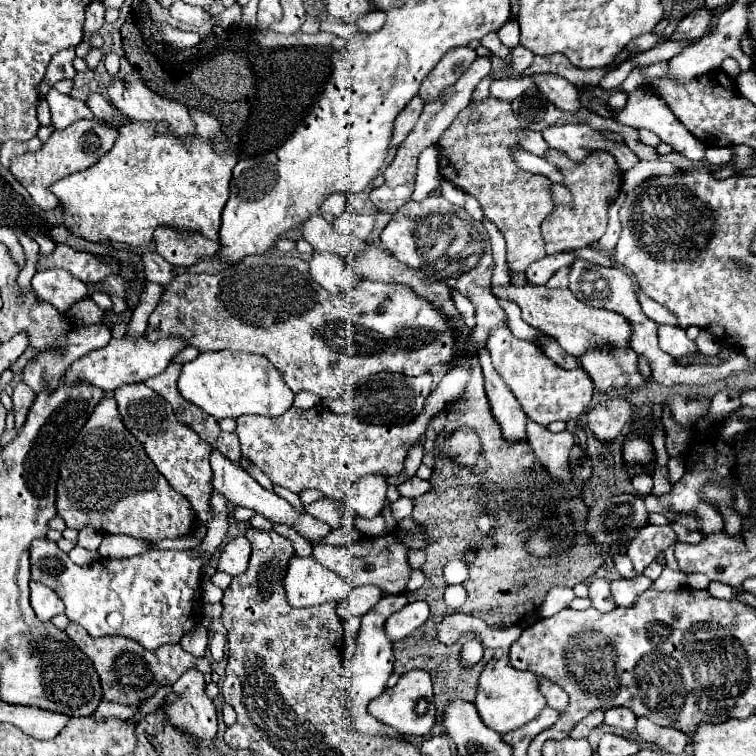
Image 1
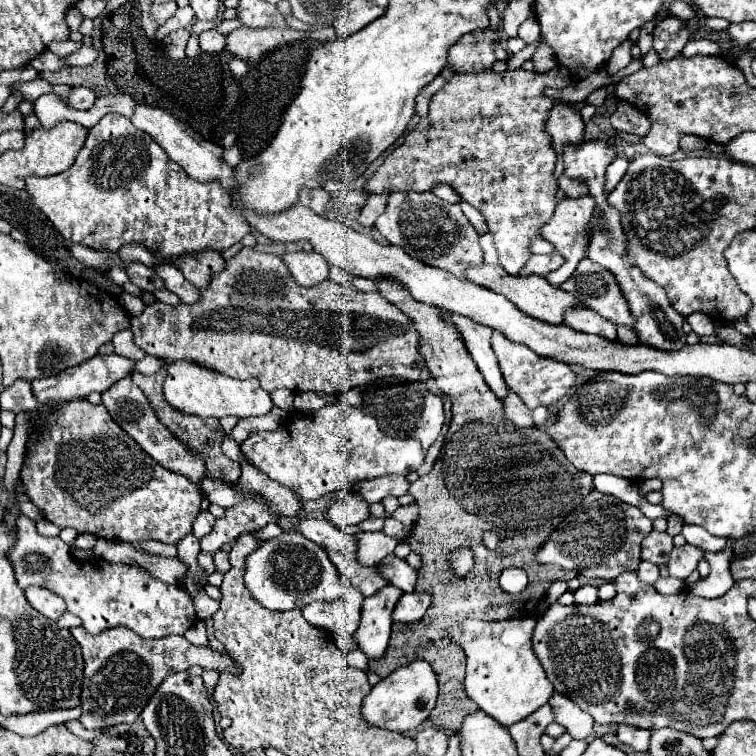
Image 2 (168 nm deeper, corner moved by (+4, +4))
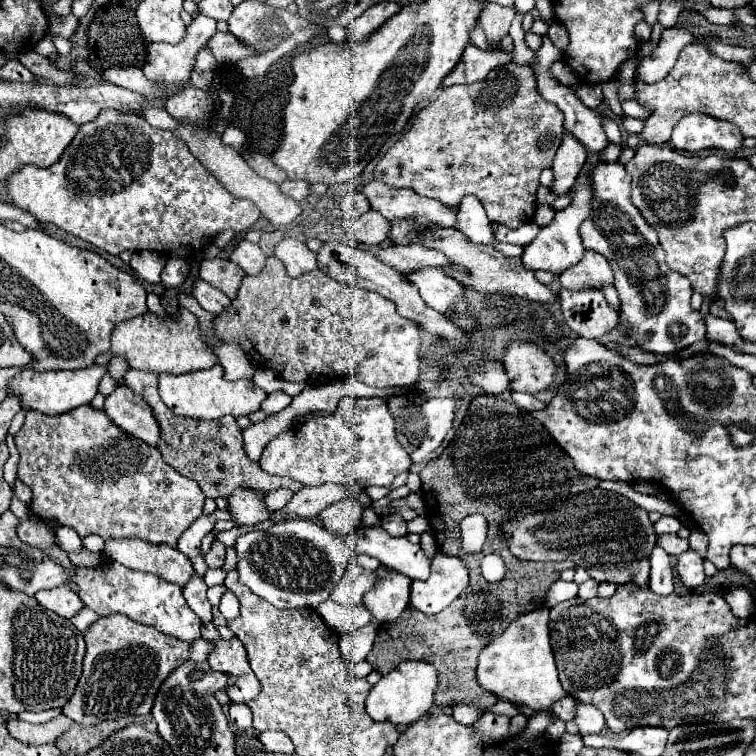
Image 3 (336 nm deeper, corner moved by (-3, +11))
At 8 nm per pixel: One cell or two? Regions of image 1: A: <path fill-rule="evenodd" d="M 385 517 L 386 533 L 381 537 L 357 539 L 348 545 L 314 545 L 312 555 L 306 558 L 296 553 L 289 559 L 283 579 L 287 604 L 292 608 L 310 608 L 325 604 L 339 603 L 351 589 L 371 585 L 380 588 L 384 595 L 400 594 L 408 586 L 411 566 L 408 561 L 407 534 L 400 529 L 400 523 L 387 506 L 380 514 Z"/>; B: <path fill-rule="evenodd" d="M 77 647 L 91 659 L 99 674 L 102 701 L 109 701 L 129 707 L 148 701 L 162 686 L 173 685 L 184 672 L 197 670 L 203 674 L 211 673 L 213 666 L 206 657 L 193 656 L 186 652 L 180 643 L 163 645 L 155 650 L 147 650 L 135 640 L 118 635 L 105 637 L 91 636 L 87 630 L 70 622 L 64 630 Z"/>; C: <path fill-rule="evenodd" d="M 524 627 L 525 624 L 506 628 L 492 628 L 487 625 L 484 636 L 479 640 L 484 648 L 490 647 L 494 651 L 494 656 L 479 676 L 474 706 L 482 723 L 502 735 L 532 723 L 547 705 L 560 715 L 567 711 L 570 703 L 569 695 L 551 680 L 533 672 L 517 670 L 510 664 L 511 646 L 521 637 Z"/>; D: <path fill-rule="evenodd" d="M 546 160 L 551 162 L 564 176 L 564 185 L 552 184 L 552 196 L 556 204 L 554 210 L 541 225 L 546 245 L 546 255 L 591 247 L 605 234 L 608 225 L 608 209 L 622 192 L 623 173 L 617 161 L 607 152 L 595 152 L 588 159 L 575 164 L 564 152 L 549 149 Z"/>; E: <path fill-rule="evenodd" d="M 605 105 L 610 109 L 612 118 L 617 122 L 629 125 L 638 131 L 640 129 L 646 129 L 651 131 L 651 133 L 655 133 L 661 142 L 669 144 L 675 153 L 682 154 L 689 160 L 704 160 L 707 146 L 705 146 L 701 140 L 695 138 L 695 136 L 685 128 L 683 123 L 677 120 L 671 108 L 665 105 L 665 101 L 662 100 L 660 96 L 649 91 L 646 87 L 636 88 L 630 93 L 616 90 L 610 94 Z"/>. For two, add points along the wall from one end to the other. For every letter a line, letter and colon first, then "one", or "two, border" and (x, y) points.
A: two, border (312, 554), (314, 559), (340, 574), (353, 587)
B: one
C: two, border (542, 677), (539, 680), (539, 690), (548, 704)
D: two, border (564, 184), (570, 191), (571, 204), (556, 205)
E: two, border (628, 93), (626, 103), (622, 109), (610, 110)

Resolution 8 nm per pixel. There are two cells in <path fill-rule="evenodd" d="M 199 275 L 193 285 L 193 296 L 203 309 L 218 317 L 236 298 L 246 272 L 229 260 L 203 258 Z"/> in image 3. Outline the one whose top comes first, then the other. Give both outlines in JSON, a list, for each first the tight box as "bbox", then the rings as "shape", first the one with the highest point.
[{"bbox":[200,258,246,300],"shape":[[[203,258],[200,264],[200,278],[223,291],[224,295],[234,300],[240,289],[246,272],[237,263],[218,258]]]},{"bbox":[193,278,231,317],"shape":[[[202,278],[197,279],[193,286],[193,296],[208,313],[218,317],[229,307],[231,299]]]}]

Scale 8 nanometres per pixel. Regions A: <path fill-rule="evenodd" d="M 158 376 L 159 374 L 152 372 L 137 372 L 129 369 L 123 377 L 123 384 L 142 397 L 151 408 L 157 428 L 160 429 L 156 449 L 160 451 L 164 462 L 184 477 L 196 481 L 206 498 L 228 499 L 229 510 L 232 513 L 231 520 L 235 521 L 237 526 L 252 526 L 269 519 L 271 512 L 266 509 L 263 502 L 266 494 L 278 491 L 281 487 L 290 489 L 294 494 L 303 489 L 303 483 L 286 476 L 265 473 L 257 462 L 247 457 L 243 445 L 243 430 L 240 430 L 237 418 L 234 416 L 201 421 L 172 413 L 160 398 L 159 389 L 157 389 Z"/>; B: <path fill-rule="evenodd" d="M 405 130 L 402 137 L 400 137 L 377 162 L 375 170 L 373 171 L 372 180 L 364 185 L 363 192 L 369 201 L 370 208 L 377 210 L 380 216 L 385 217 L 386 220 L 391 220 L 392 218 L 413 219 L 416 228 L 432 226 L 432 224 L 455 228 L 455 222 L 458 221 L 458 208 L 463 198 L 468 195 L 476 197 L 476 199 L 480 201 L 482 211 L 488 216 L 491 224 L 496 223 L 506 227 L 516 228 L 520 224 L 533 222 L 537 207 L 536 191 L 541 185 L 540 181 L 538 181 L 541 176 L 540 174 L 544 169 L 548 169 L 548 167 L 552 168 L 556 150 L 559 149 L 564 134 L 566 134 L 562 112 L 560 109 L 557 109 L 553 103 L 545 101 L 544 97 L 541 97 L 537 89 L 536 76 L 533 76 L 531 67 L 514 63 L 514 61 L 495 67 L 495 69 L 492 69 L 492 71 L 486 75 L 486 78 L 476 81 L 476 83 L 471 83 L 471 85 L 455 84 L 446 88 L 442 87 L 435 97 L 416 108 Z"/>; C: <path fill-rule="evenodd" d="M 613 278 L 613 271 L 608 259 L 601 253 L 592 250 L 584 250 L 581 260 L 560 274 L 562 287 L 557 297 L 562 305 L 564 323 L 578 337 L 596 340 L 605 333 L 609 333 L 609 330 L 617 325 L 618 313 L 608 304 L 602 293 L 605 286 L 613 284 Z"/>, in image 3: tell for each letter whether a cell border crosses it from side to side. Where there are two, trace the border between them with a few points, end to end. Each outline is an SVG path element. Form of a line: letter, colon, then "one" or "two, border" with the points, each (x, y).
A: two, border (265, 494), (248, 488), (242, 488), (235, 491), (228, 499)
B: two, border (372, 179), (409, 188), (420, 195), (435, 198), (448, 208), (457, 208)
C: two, border (562, 286), (579, 288), (581, 286), (597, 285), (602, 289)

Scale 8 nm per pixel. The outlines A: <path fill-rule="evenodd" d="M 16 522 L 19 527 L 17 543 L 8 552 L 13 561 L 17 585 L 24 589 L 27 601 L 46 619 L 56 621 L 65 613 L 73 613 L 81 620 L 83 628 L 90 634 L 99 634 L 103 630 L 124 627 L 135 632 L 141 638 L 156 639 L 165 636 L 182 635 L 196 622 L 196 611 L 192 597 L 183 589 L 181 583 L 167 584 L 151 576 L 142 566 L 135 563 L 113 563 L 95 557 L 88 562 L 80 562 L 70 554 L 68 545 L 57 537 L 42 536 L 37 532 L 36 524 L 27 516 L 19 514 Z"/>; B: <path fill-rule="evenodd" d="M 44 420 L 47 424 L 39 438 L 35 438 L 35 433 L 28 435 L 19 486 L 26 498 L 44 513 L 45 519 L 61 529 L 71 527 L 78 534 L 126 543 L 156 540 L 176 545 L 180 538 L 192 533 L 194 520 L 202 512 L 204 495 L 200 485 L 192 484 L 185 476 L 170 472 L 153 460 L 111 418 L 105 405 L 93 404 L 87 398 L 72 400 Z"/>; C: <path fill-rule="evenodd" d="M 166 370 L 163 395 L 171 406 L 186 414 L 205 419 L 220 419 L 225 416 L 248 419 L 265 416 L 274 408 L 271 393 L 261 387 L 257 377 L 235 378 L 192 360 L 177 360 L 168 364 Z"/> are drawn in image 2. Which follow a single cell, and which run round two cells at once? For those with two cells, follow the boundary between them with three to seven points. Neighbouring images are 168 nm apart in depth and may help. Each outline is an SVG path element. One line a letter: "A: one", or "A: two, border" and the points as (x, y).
A: two, border (24, 589), (29, 585), (46, 587), (64, 601), (66, 610)
B: one
C: one

